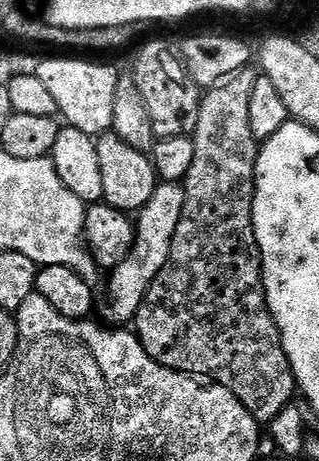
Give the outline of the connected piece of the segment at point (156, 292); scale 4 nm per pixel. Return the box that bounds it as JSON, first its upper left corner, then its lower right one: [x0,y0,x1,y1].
[133,65,297,425]

